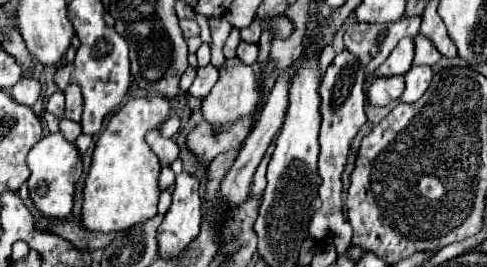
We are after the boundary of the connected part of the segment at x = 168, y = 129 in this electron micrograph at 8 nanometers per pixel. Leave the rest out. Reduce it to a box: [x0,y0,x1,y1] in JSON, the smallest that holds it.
[162,116,180,138]

